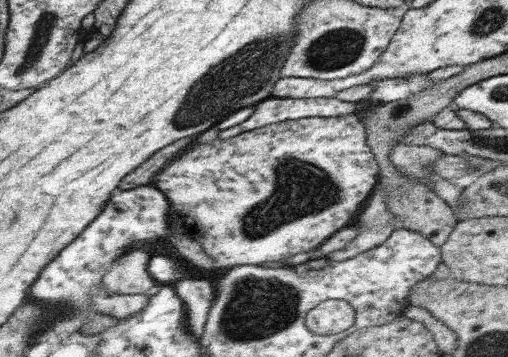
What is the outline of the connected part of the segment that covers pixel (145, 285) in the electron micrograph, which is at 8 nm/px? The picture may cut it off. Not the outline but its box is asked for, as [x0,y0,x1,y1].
[102,249,157,294]

